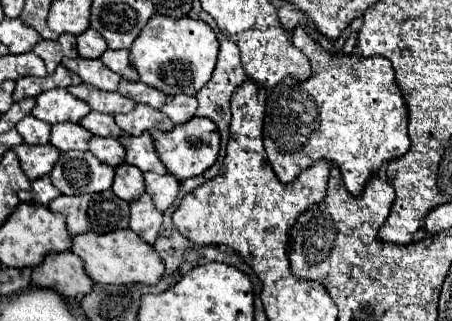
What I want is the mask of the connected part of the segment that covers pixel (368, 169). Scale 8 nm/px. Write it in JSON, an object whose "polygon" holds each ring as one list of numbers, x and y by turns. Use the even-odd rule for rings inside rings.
{"polygon":[[296,28,292,32,292,44,310,60,312,76,306,82,296,82,292,78,282,80,268,94,266,116,264,116,264,148,268,154,268,162,274,168,280,182,294,182,302,170,312,166,318,160,328,160,328,164,336,164,342,172,342,180,346,189,353,196,359,196,366,182,378,174,380,166,404,156,410,148,408,138,408,112,402,92,394,80,394,70,390,60,384,56,338,56,328,54,318,48,318,44,306,34,304,28]]}

